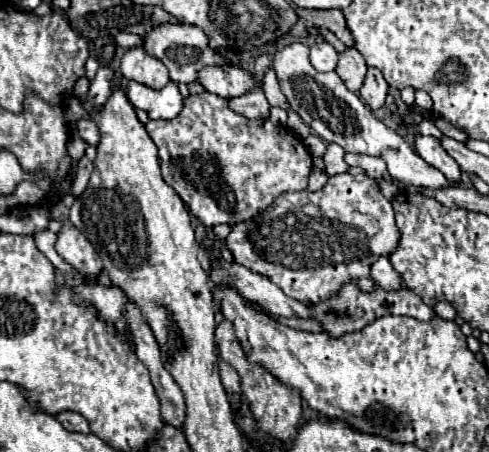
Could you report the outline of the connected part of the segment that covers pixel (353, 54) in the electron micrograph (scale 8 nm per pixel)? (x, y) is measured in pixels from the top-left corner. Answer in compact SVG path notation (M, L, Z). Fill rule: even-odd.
M348 48L346 52L340 54L336 72L342 78L342 82L346 84L346 88L350 88L350 92L358 92L362 88L362 84L364 84L366 62L364 62L364 58L362 58L362 54L358 50Z

